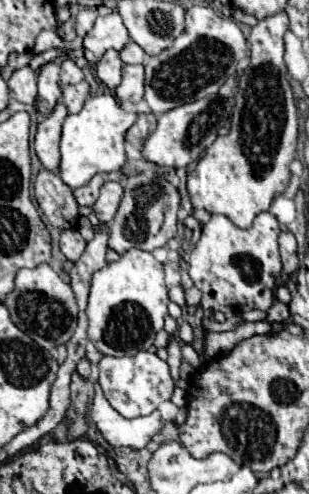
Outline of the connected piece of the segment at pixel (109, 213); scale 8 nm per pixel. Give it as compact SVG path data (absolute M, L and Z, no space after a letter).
M107 181L103 187L101 187L101 195L93 207L97 219L101 223L109 223L115 213L117 213L117 207L121 203L121 195L123 195L123 187L121 183L115 183L115 181Z

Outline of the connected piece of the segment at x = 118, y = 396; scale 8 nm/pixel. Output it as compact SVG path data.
M139 351L133 357L103 357L99 361L99 385L115 411L133 419L153 413L163 401L169 401L175 389L175 381L169 373L169 365L155 353Z

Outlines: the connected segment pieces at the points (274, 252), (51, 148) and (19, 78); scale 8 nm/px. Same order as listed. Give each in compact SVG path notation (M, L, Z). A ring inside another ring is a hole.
M267 211L259 213L253 221L253 227L249 229L239 229L233 225L227 217L223 215L213 215L209 223L203 225L203 233L199 243L195 245L191 257L189 257L189 275L195 283L197 289L201 289L201 307L203 309L213 309L213 311L223 311L223 313L247 313L251 309L263 309L267 311L275 297L273 297L273 287L277 279L281 279L281 257L279 257L279 221Z
M63 103L55 105L55 111L45 117L35 133L35 153L45 169L57 173L57 167L61 163L59 155L59 137L61 137L61 123L67 117L67 107Z
M29 65L23 67L23 69L17 69L7 83L9 83L11 95L17 101L27 103L27 105L35 103L35 97L37 97L37 77L35 77L35 71Z

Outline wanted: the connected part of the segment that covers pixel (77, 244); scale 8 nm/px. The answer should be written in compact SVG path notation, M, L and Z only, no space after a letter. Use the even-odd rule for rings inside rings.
M65 229L61 233L61 251L69 261L77 261L85 251L85 245L87 241L81 237L77 229Z

